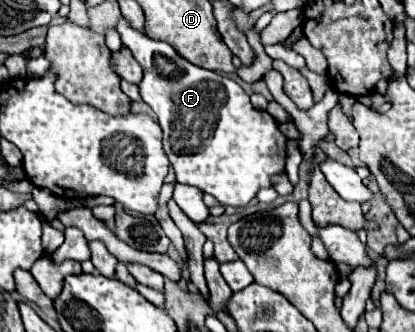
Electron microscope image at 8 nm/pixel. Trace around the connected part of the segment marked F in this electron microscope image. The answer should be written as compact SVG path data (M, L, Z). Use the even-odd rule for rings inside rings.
M122 17L116 29L122 37L122 43L128 45L128 49L134 53L136 61L144 69L144 79L138 83L138 89L142 99L156 113L158 123L164 131L164 151L176 173L176 183L198 187L204 193L210 193L220 205L232 207L248 205L250 199L254 199L260 189L270 187L270 177L284 171L288 143L288 139L280 133L274 117L270 117L266 111L254 109L250 97L230 77L188 63L172 49L172 45L148 39L142 31L132 29L132 25L128 25L128 21L124 21ZM156 59L164 59L166 63L164 71L156 65Z

